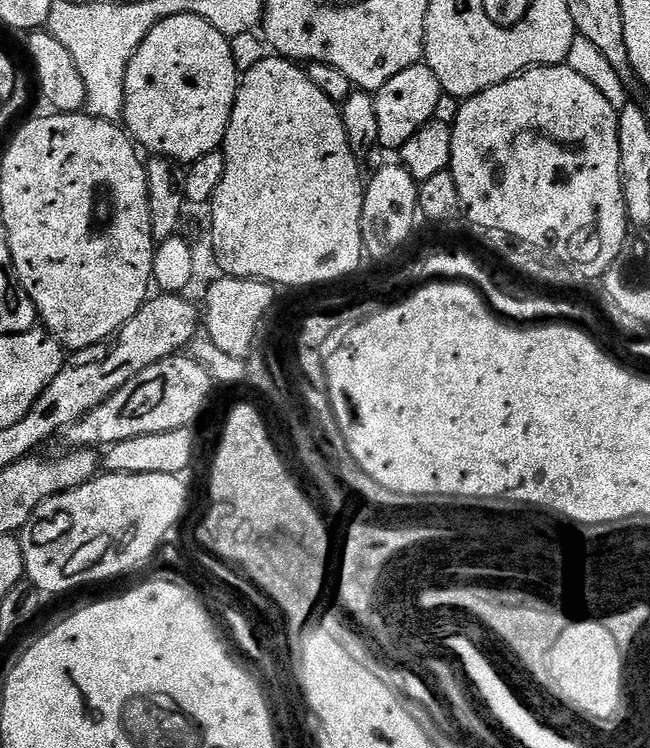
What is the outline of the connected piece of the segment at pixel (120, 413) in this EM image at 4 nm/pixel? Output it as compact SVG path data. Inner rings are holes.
M188 354L167 356L154 366L146 366L126 386L119 388L106 402L94 406L76 424L66 430L66 437L73 449L103 449L126 438L138 438L142 434L162 434L166 430L178 430L195 425L212 396L214 381L206 366L193 360Z

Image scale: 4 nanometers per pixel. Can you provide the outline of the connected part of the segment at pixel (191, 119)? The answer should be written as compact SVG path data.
M194 14L166 18L146 34L142 46L138 46L134 58L128 63L122 117L128 135L145 153L152 152L148 154L187 166L202 158L202 154L210 154L223 145L238 87L236 56L228 44L231 44L229 37L218 34L206 18Z

